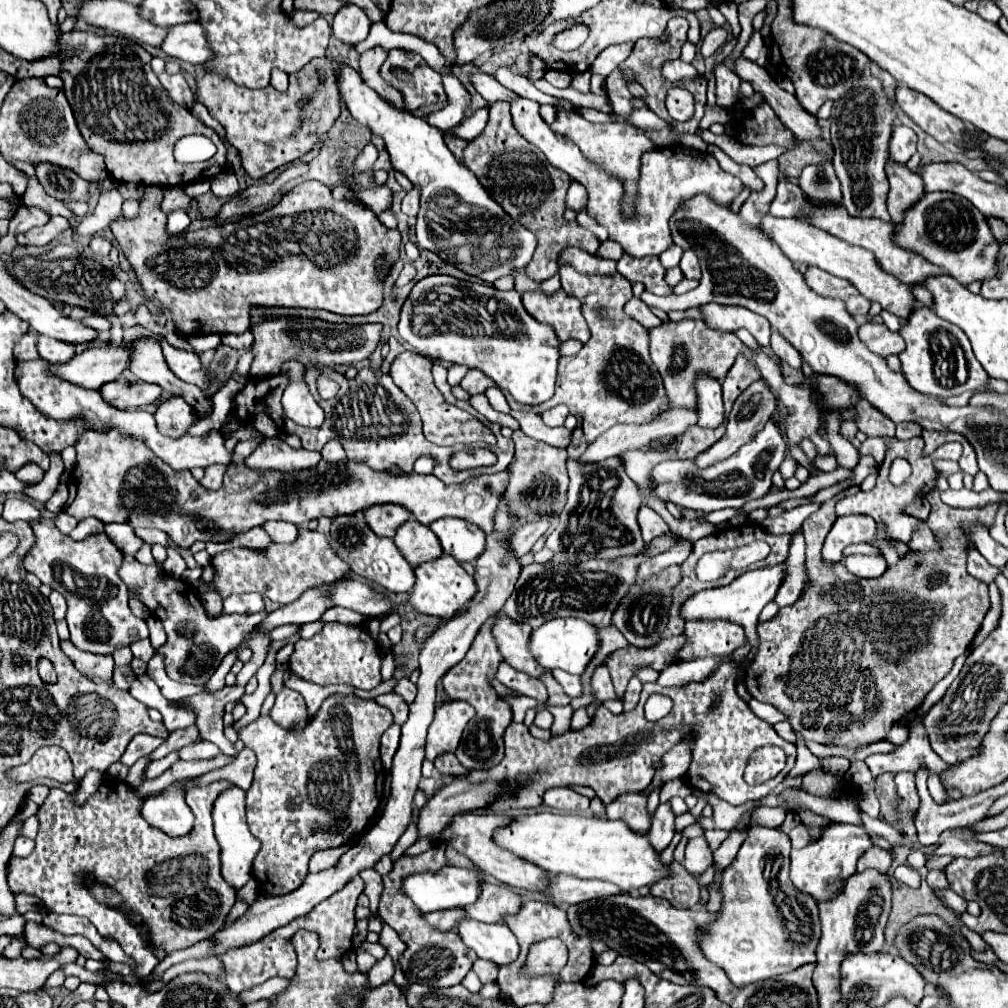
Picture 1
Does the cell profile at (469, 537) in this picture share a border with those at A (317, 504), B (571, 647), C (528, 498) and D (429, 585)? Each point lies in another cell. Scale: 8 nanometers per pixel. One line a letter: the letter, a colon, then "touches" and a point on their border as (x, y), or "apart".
A: touches (463, 520)
B: apart
C: apart
D: touches (452, 557)

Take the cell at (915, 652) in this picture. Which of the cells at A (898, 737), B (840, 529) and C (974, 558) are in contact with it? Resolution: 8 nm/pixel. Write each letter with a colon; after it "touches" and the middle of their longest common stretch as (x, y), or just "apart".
A: touches (891, 729)
B: touches (824, 542)
C: touches (967, 569)

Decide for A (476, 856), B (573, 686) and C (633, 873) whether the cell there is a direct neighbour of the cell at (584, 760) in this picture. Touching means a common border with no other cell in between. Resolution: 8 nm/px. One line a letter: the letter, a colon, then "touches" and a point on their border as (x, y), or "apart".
A: touches (492, 813)
B: apart
C: touches (528, 810)

